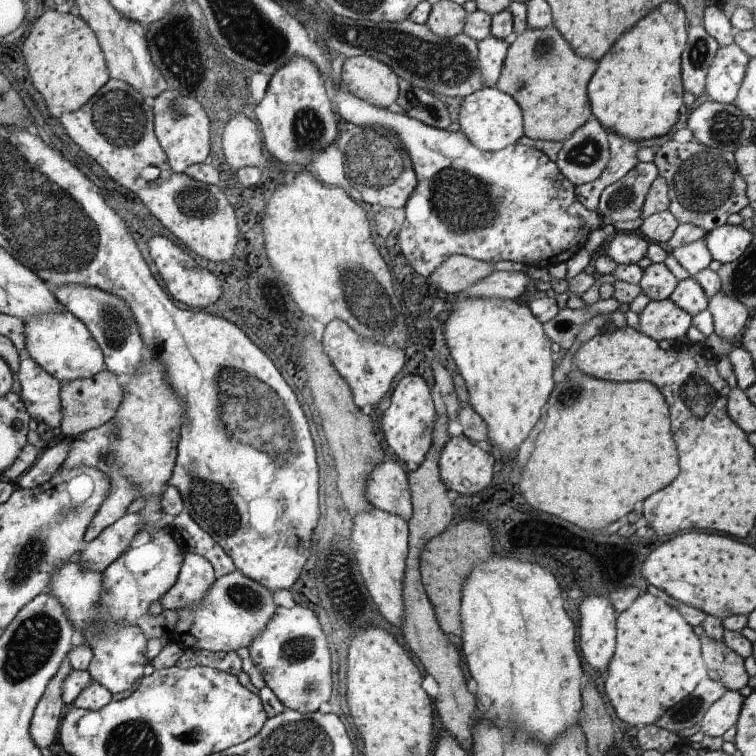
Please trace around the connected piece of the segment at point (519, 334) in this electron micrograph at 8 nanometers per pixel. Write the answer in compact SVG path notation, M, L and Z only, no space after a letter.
M458 295L456 304L446 320L445 341L456 366L457 373L464 378L470 396L471 407L487 424L491 444L504 454L516 452L524 440L533 437L536 422L542 416L542 404L548 402L553 393L552 350L550 339L544 332L543 323L528 310L528 306L518 304L519 300L506 298L470 298Z

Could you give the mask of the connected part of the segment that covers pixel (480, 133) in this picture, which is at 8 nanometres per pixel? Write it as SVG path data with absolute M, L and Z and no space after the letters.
M484 87L464 97L458 122L463 134L483 151L496 152L524 139L522 107L512 95L496 87Z

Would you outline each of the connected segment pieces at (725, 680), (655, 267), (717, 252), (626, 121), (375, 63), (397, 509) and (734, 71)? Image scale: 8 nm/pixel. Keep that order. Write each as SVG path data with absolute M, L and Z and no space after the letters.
M700 637L701 654L707 666L707 676L722 682L727 690L739 691L748 684L749 674L744 669L744 660L732 652L723 640Z
M652 263L643 269L643 276L639 282L641 292L651 301L668 299L676 290L678 279L664 263Z
M728 223L716 227L705 236L705 242L713 260L719 260L721 264L738 260L738 258L744 254L744 250L750 246L752 239L753 234L750 230L744 228L742 225L733 225Z
M664 1L656 10L652 10L648 16L645 16L640 22L637 22L636 26L633 26L626 34L622 34L622 36L618 38L618 42L612 46L612 50L608 50L608 54L600 60L598 70L596 70L596 74L592 75L590 86L588 86L587 89L591 99L592 117L596 117L600 121L602 128L604 128L607 133L618 134L618 136L632 140L632 142L644 142L644 140L655 139L658 138L658 136L668 134L672 126L678 122L680 116L678 111L683 105L682 97L685 92L681 77L681 54L687 43L687 11L687 5L678 5L677 3Z
M370 55L347 57L342 67L341 82L346 90L374 106L388 107L398 98L395 71Z
M388 456L370 472L365 493L373 507L408 518L408 521L412 518L414 503L411 499L410 477L398 462Z
M736 43L719 47L706 75L706 94L713 101L733 104L744 80L748 62L749 56Z

